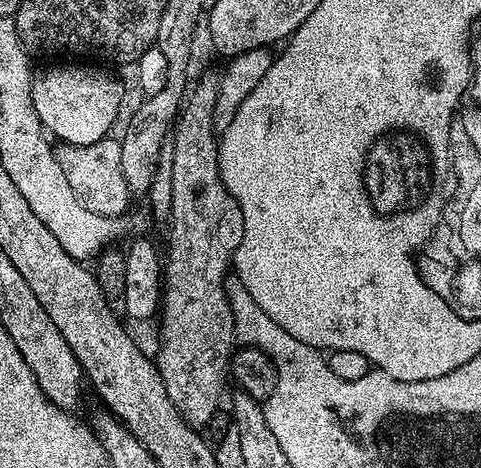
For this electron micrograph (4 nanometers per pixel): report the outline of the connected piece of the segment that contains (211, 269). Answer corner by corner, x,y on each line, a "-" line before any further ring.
214,74
212,76
207,75
195,88
194,87
195,84
190,88
189,94
185,99
185,106
179,112
179,118
173,128
173,142
169,147
173,153
173,205
171,206
171,213
169,216
171,236
167,239
167,251
165,247
165,288
161,305
161,319
163,315
163,344
159,347
159,355
157,354
157,366
161,373
161,377
165,381
165,389
169,393
169,397
175,402
177,409
185,417
187,424
196,429
203,429
203,426
218,413
219,402
223,399
223,390
226,389
227,383
229,387
231,356
237,347
235,342
235,326
233,325
233,309
227,300
227,280
229,278
229,272
233,267
235,251
241,245
241,237
243,236
243,211
239,208
239,203
229,194
221,181
221,169
219,168
219,139
217,138
215,122
213,121
213,109
215,108
215,102
217,101
219,80

